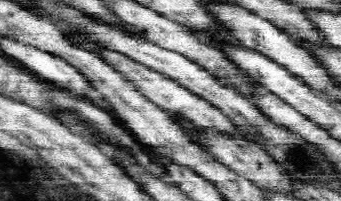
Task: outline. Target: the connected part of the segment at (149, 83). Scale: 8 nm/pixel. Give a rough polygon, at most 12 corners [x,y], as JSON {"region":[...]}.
{"region":[[119,52],[104,57],[155,105],[241,137],[222,109]]}

